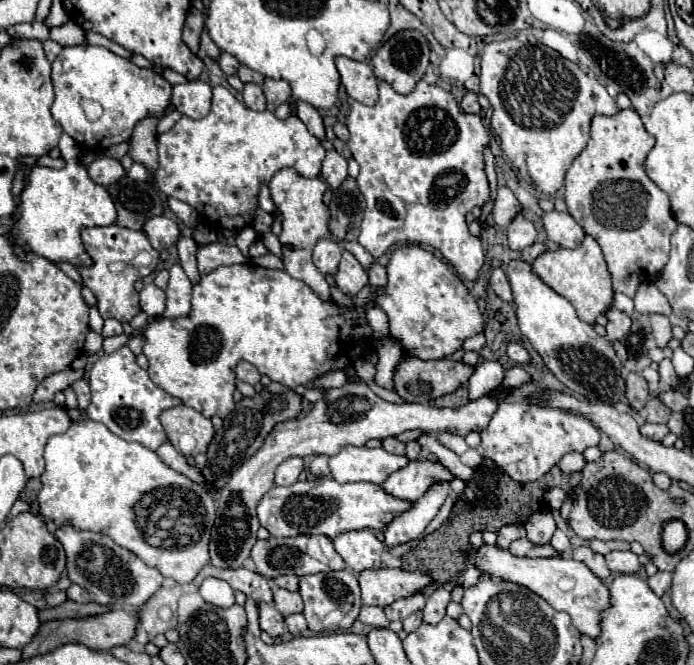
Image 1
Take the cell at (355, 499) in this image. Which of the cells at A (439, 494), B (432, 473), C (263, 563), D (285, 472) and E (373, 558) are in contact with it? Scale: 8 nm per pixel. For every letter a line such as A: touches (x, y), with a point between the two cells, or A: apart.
A: touches (398, 515)
B: touches (395, 495)
C: touches (302, 533)
D: touches (286, 485)
E: touches (352, 530)

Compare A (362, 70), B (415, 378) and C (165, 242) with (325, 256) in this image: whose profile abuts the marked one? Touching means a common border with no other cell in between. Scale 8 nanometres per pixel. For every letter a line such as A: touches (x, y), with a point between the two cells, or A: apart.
A: apart
B: apart
C: apart

